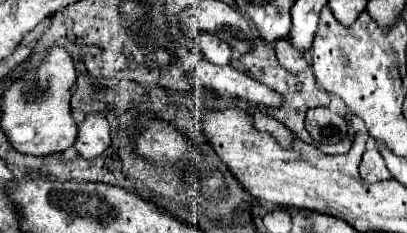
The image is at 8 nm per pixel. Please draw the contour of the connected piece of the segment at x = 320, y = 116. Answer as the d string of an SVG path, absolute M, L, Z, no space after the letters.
M312 108L306 114L306 130L320 144L336 144L348 134L348 122L330 108Z

